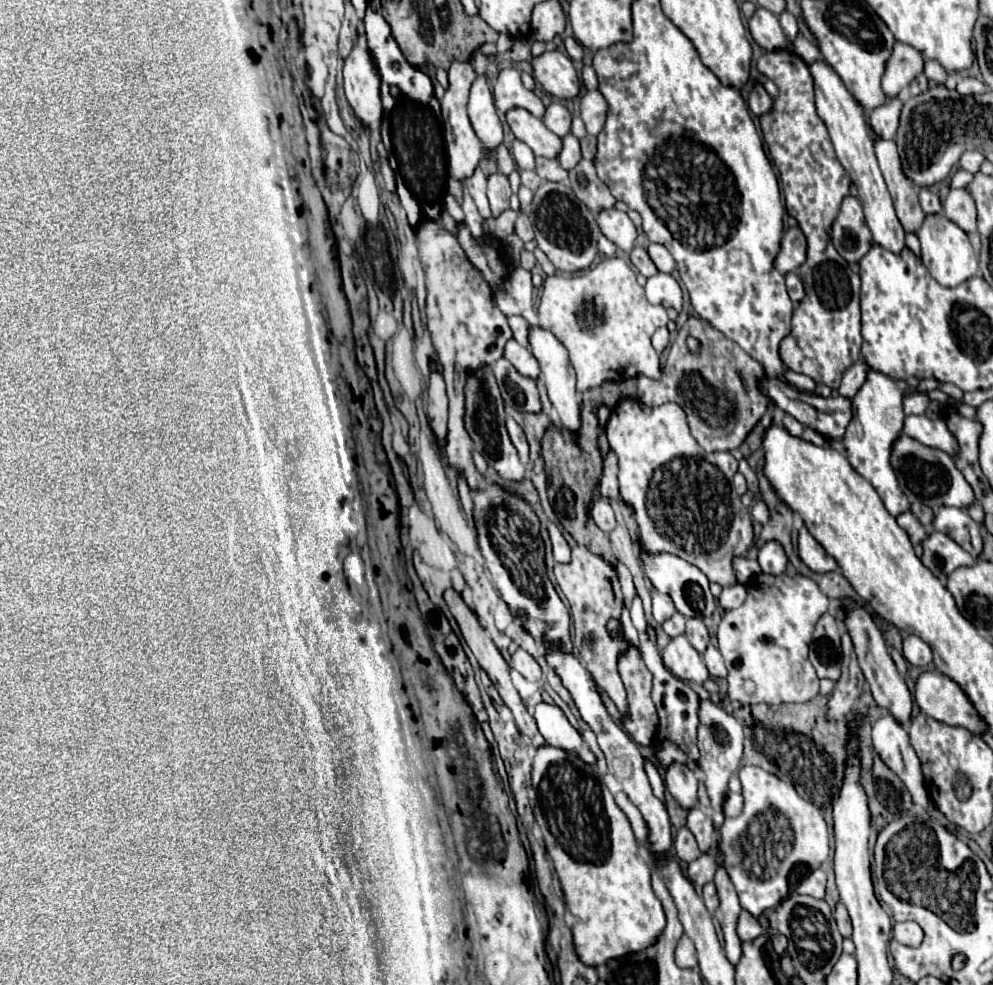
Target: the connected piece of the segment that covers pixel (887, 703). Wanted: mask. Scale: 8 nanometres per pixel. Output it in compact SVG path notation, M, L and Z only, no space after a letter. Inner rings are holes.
M845 599L841 607L845 607L845 629L849 631L849 637L853 641L853 647L855 647L855 653L859 659L859 667L861 667L867 683L871 685L871 693L873 693L877 705L891 711L891 715L899 723L907 723L911 719L911 693L909 693L905 681L901 679L901 675L897 673L893 659L889 657L889 651L887 651L887 645L885 645L885 639L883 639L879 627L873 623L871 615L865 609L857 609L851 599Z

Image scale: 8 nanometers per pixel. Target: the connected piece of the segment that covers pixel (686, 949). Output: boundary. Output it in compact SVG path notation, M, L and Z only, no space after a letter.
M683 935L677 943L677 949L675 949L675 963L683 969L697 969L697 953L695 953L695 947L693 947L693 941Z

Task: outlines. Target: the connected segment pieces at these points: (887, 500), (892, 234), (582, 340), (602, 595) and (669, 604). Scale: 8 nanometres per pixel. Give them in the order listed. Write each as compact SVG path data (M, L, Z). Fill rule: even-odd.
M869 369L867 381L859 389L859 393L853 397L853 421L847 427L845 437L841 439L841 445L845 449L845 455L851 463L851 467L867 479L877 495L881 497L885 509L893 515L899 517L901 513L909 511L909 501L905 499L905 493L899 489L897 477L893 475L893 467L889 463L889 455L893 453L893 443L901 437L901 427L903 427L903 391L907 389L905 381L893 381L883 373L877 373ZM857 425L857 429L855 429ZM859 425L861 431L859 433Z
M817 59L813 65L809 65L809 69L811 69L811 75L815 79L817 113L829 129L831 141L835 145L837 159L841 161L841 165L845 167L845 171L849 173L851 181L855 183L855 187L859 191L859 201L863 205L867 225L873 233L873 241L887 247L893 253L899 253L905 247L905 229L901 227L901 223L897 219L889 189L887 189L885 179L881 175L881 169L877 165L877 157L875 157L875 151L873 151L873 141L867 133L863 113L857 107L853 95L843 85L841 77L835 73L835 69L829 63L825 63L823 59Z
M597 241L597 255L595 255L595 259L593 259L593 263L591 263L591 265L589 265L589 267L585 267L585 269L579 269L579 271L573 271L573 273L567 273L567 271L557 271L557 267L555 267L555 268L556 268L556 273L555 273L555 274L554 274L554 275L550 275L550 276L546 276L546 277L545 277L545 281L543 281L543 293L541 293L541 303L539 303L539 309L537 309L537 315L539 315L539 327L543 327L543 329L547 329L547 331L551 331L551 333L553 333L553 335L555 335L555 337L557 337L557 339L559 339L559 341L561 341L561 343L563 343L563 345L565 345L565 349L567 349L567 351L569 351L569 361L571 361L571 365L573 365L573 369L575 369L575 373L577 373L577 389L579 389L579 391L587 391L587 389L593 389L593 387L599 387L599 385L601 385L601 383L605 383L605 381L621 381L621 379L631 379L631 377L639 377L639 375L645 375L645 377L651 377L651 379L659 379L659 377L661 377L661 367L659 367L659 357L657 357L657 353L655 353L655 349L653 349L653 347L651 347L651 343L649 343L649 339L651 339L651 335L653 335L653 331L655 331L655 329L657 329L657 327L663 327L663 325L667 325L667 321L669 321L669 319L667 319L667 313L665 313L665 309L663 309L663 307L661 307L661 305L651 305L651 303L649 303L649 301L647 301L647 299L645 299L645 289L643 289L643 287L641 287L641 285L639 285L639 283L637 283L637 279L635 279L635 273L633 273L633 271L631 271L631 267L629 267L629 264L628 264L628 263L626 263L626 262L627 262L627 260L628 260L628 259L629 259L629 258L628 258L628 254L627 254L627 252L625 252L625 251L623 251L623 250L622 250L622 249L621 249L621 248L620 248L620 247L617 247L617 245L615 245L615 255L613 255L613 257L605 257L605 255L603 255L603 253L601 253L601 251L599 251L599 241Z
M577 545L573 549L571 563L567 563L567 565L557 563L553 573L555 573L555 579L561 587L561 591L565 593L565 597L571 605L573 627L575 627L573 647L579 651L585 667L591 671L599 689L611 697L619 715L627 717L627 693L625 693L621 675L617 671L617 659L619 659L619 655L625 653L625 647L629 647L629 643L625 641L623 635L619 635L619 637L609 635L609 629L607 629L609 619L619 619L623 605L625 605L615 567L609 565L603 557L585 549L583 545Z
M653 593L653 619L657 623L663 623L667 617L671 617L675 613L673 607L673 599L669 599L669 595L661 595L661 593Z

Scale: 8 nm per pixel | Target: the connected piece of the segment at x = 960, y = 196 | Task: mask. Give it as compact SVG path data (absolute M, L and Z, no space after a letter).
M951 189L945 199L945 217L957 223L963 231L977 231L977 209L967 189Z

